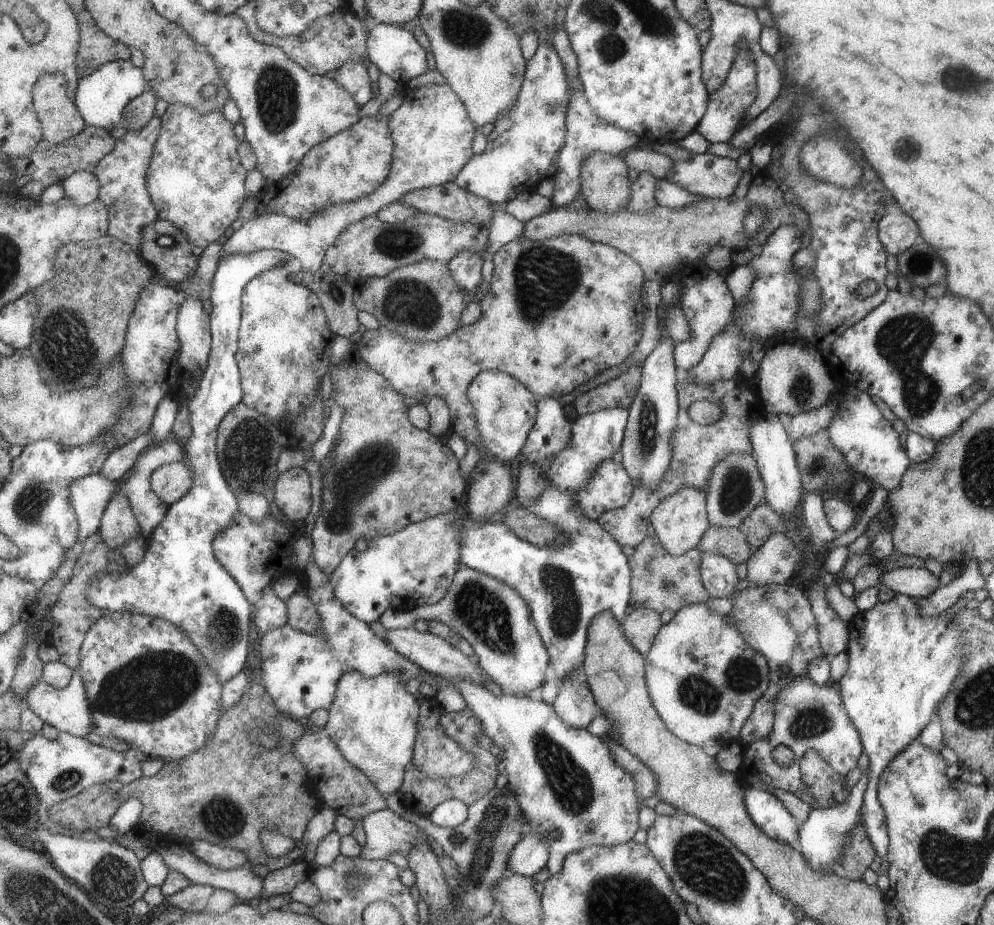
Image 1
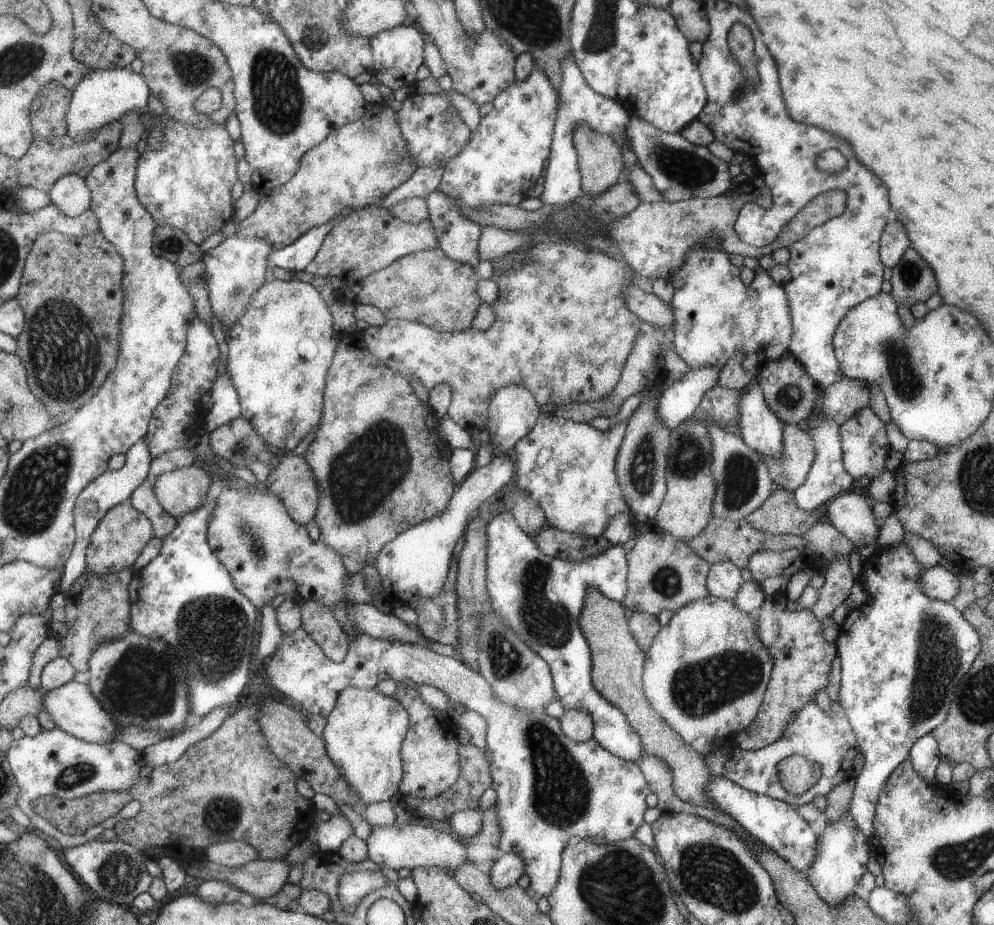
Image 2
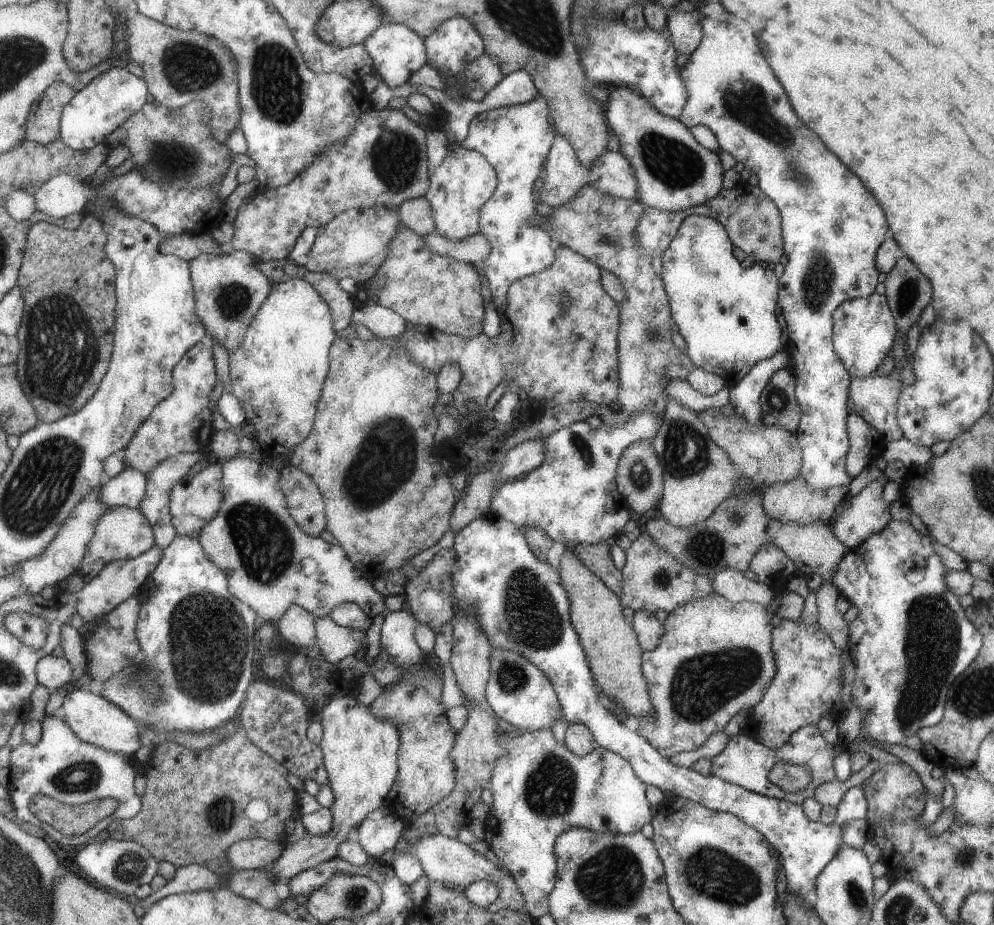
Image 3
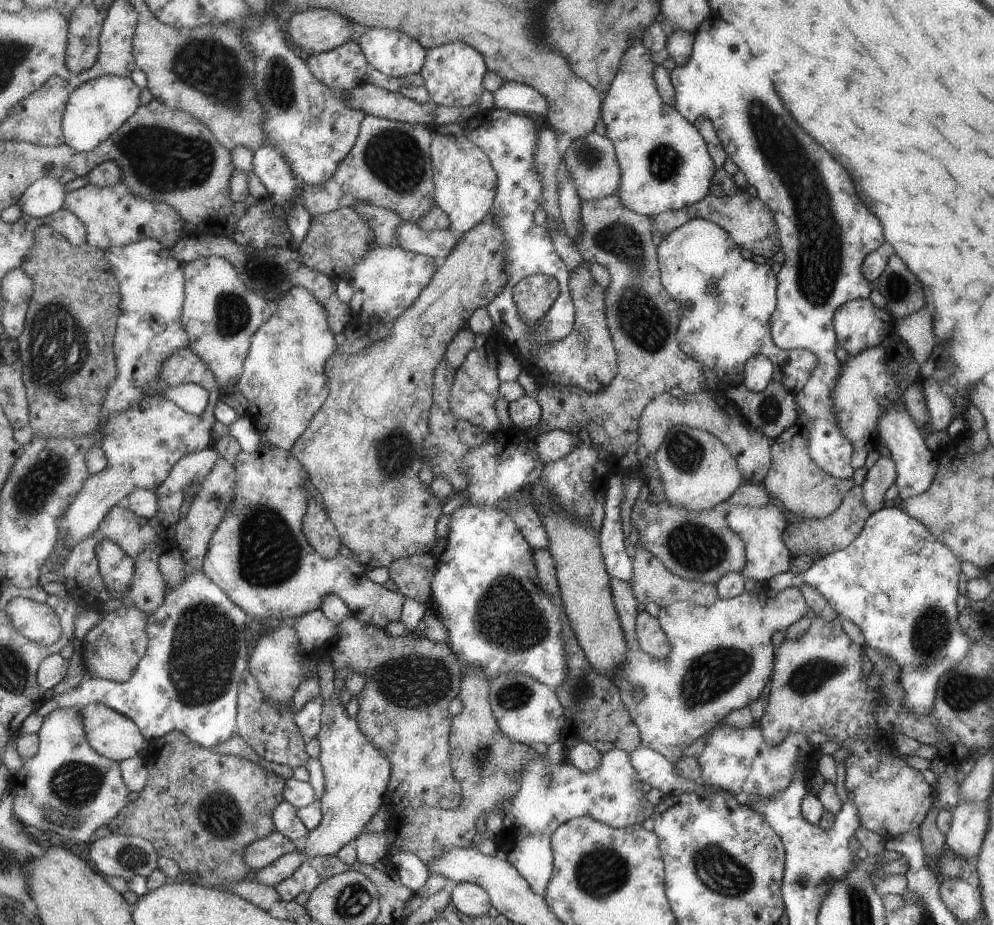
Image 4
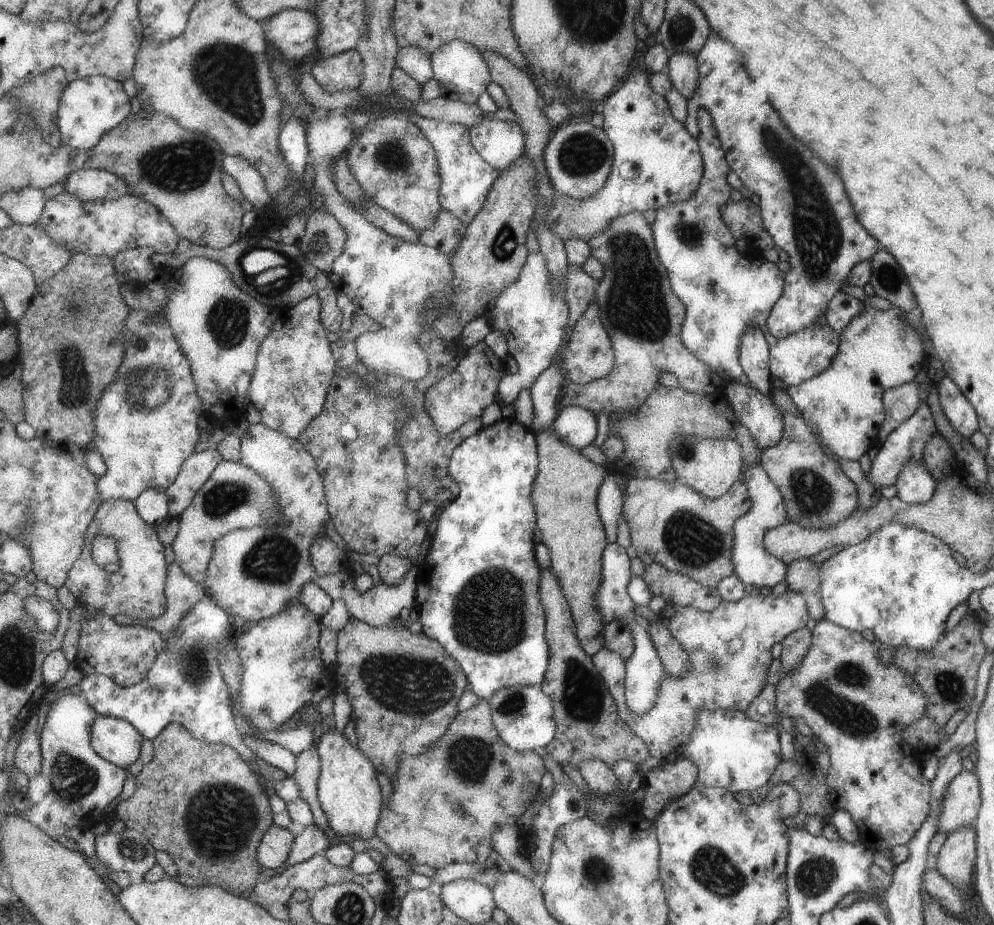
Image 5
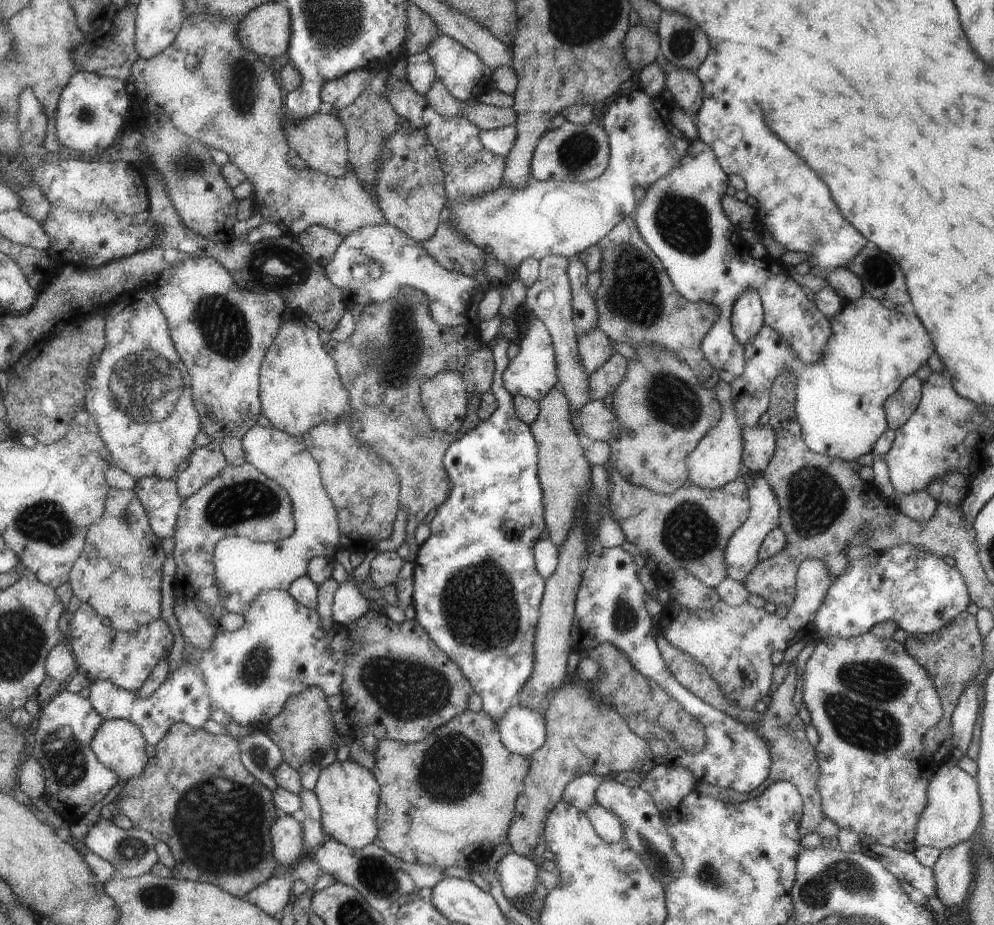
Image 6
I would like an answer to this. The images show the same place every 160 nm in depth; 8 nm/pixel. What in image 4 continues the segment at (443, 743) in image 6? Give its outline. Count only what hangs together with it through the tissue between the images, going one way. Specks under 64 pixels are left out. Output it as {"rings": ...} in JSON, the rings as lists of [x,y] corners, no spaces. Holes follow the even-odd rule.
{"rings":[[[460,662],[462,669],[461,690],[457,697],[462,702],[462,709],[458,715],[453,716],[450,724],[450,767],[453,778],[460,784],[462,789],[462,802],[456,809],[435,808],[407,808],[396,816],[391,816],[386,824],[385,836],[389,853],[393,851],[405,851],[414,854],[428,867],[436,858],[446,853],[450,848],[470,847],[470,840],[474,838],[475,822],[483,819],[484,822],[491,814],[499,813],[501,816],[502,802],[510,799],[518,790],[518,774],[526,767],[528,761],[536,756],[535,749],[530,746],[513,742],[505,736],[498,727],[497,720],[490,708],[489,678],[482,673],[482,669],[472,667],[468,663]]]}

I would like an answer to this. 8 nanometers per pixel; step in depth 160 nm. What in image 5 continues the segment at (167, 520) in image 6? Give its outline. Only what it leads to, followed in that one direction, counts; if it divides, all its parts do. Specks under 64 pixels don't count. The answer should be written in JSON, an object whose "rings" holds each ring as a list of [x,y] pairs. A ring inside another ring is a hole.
{"rings":[[[151,487],[136,498],[135,504],[141,518],[157,526],[170,515],[170,500],[165,487]]]}

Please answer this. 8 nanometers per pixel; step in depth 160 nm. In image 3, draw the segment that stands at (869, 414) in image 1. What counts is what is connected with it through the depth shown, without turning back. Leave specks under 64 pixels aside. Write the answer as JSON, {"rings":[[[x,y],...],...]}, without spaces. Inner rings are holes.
{"rings":[[[849,411],[846,419],[850,450],[846,454],[846,472],[853,478],[863,468],[879,457],[884,444],[878,430],[855,411]]]}

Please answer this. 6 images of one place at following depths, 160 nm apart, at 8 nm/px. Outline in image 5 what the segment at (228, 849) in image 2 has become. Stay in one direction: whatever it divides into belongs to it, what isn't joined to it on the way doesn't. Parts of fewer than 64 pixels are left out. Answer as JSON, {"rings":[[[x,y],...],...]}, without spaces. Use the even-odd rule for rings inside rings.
{"rings":[[[271,825],[257,848],[258,863],[263,868],[277,868],[285,862],[287,852],[293,842],[293,832],[289,829],[281,828],[277,825]]]}

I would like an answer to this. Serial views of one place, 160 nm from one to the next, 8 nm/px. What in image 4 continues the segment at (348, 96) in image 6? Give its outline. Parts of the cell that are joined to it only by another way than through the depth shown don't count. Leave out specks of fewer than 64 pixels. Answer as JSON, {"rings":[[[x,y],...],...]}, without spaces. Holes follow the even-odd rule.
{"rings":[[[351,40],[330,51],[307,52],[306,64],[315,79],[339,91],[348,91],[360,85],[369,67],[361,46]]]}

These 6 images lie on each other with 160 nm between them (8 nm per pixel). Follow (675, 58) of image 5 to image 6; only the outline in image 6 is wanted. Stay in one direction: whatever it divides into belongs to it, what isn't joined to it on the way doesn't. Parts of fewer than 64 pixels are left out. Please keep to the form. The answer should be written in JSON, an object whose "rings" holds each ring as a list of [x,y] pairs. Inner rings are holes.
{"rings":[[[674,69],[668,72],[664,88],[672,94],[672,103],[685,110],[691,118],[696,116],[702,101],[702,84],[693,71]]]}

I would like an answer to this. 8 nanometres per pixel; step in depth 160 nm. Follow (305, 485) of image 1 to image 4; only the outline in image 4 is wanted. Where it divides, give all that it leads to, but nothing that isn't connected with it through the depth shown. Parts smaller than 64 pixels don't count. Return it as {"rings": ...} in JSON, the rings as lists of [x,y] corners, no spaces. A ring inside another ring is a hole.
{"rings":[[[312,497],[303,513],[302,531],[311,548],[314,548],[320,557],[330,559],[338,553],[341,544],[334,521],[326,515],[325,510],[321,510]]]}

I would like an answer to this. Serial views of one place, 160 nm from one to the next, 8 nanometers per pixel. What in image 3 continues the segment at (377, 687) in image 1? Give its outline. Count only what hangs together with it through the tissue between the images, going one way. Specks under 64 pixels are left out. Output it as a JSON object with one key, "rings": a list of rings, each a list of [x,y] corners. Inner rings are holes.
{"rings":[[[341,694],[329,699],[317,712],[316,718],[322,724],[319,747],[322,752],[322,763],[328,774],[327,782],[333,793],[333,802],[329,808],[332,814],[330,829],[324,835],[318,837],[307,835],[297,842],[287,844],[278,859],[263,868],[270,874],[273,883],[285,882],[302,870],[337,856],[338,846],[343,841],[354,839],[358,824],[363,819],[371,817],[381,806],[384,806],[384,800],[397,778],[398,746],[400,743],[397,726],[392,725],[389,721],[381,721],[374,714],[371,714],[369,706],[359,704],[355,699]]]}

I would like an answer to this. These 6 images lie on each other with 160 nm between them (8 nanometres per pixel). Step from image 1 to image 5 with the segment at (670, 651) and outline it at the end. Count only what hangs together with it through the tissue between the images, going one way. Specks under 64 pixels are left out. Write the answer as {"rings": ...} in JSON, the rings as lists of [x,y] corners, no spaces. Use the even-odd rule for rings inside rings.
{"rings":[[[789,590],[777,598],[770,591],[762,591],[757,595],[745,594],[735,602],[720,600],[710,611],[667,602],[659,612],[659,620],[686,650],[690,669],[681,677],[665,674],[656,703],[645,714],[631,712],[625,703],[626,662],[605,648],[594,652],[591,658],[613,697],[618,717],[643,741],[650,756],[660,764],[682,758],[683,745],[693,731],[697,712],[723,709],[743,713],[765,687],[767,666],[771,664],[769,648],[790,632],[812,623],[805,597]]]}

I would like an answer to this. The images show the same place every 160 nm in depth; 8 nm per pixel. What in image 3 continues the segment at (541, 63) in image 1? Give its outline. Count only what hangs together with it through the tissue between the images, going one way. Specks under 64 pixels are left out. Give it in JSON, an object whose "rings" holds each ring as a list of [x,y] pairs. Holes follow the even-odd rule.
{"rings":[[[537,94],[531,102],[522,105],[497,107],[473,116],[468,124],[467,134],[459,143],[464,149],[476,150],[494,168],[498,177],[498,186],[494,194],[486,200],[479,211],[478,227],[480,233],[490,242],[487,256],[481,262],[481,274],[487,278],[490,301],[497,313],[504,309],[509,299],[509,286],[515,279],[538,273],[554,262],[553,241],[549,233],[539,225],[533,225],[530,218],[537,214],[535,204],[539,202],[539,187],[544,176],[544,164],[554,142],[554,125],[550,121],[549,104],[545,97]]]}

